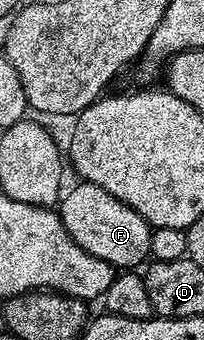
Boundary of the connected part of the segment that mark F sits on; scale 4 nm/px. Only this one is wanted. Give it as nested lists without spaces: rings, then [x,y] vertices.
[[[90,182],[77,184],[68,194],[69,191],[60,199],[59,213],[71,240],[75,240],[79,248],[91,252],[91,256],[99,256],[99,260],[107,260],[107,264],[115,268],[137,268],[150,257],[153,230],[139,212]]]

